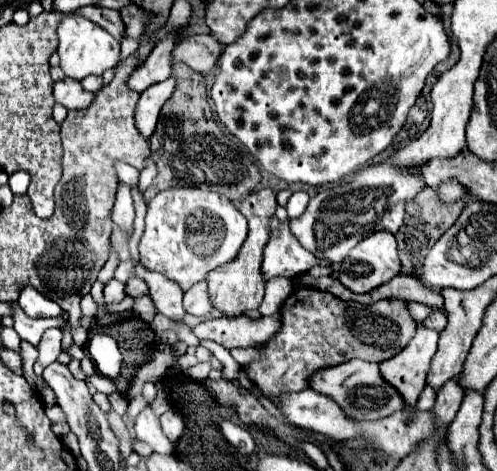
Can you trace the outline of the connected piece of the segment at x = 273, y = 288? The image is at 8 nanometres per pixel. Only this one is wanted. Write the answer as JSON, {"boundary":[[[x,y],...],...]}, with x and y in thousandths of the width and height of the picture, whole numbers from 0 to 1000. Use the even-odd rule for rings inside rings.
{"boundary":[[[553,588],[553,592],[541,592],[533,601],[533,631],[521,648],[521,665],[525,669],[549,669],[565,656],[569,639],[581,631],[581,622],[590,618],[590,605],[586,605],[586,592],[577,588]]]}

